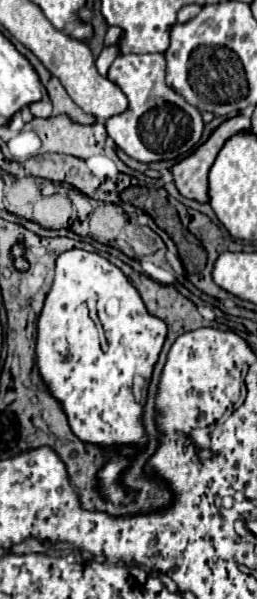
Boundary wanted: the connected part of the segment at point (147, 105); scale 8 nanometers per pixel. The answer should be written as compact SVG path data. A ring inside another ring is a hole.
M161 53L119 55L109 69L109 79L129 99L127 111L107 121L107 133L119 149L141 163L179 161L193 153L205 123L197 107L191 107L179 93L165 85L165 57Z

